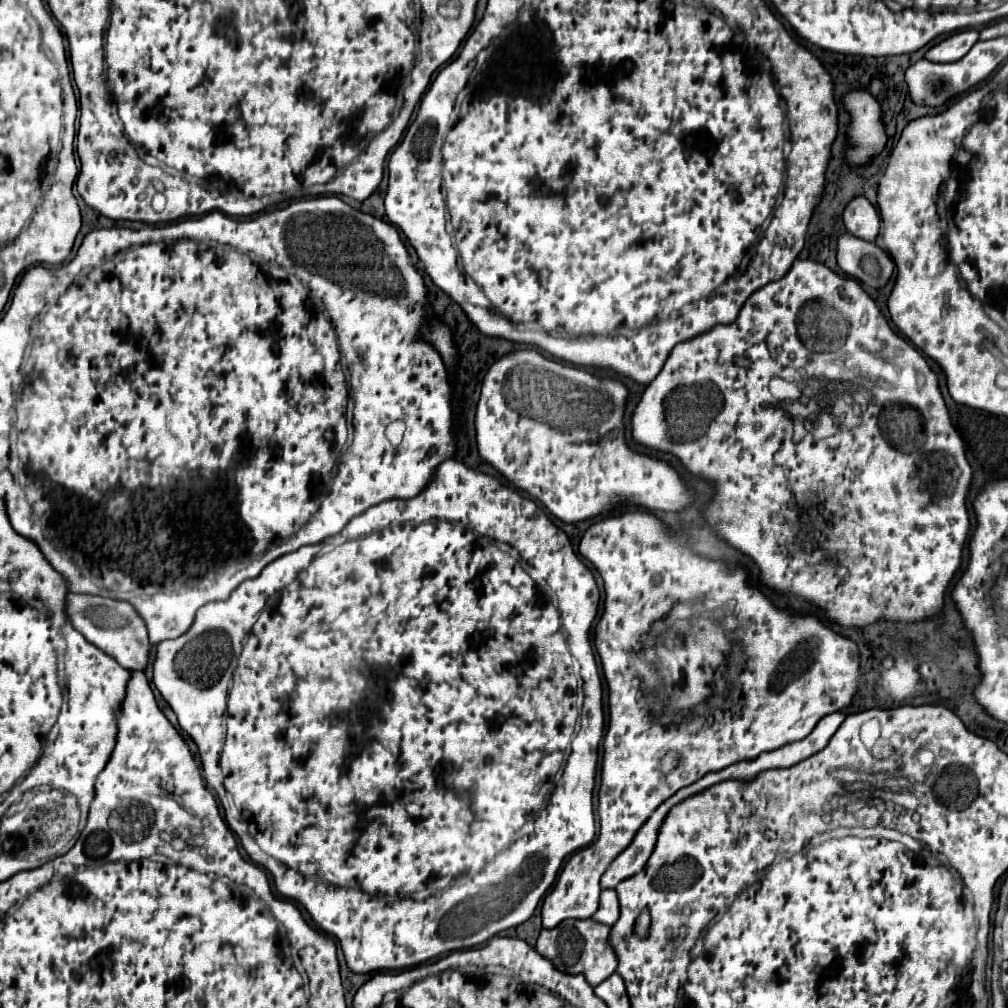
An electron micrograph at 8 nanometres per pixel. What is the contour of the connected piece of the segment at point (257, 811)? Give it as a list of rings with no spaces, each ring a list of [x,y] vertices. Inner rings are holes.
[[[446,460],[438,466],[434,480],[418,496],[410,500],[394,498],[368,508],[364,514],[352,518],[336,538],[324,540],[318,546],[304,546],[274,560],[258,578],[242,582],[226,602],[210,602],[202,606],[188,632],[156,646],[152,680],[176,712],[180,728],[198,744],[204,778],[208,786],[216,790],[220,804],[224,806],[226,822],[242,840],[246,850],[250,842],[258,846],[258,858],[254,858],[258,862],[254,864],[260,864],[272,874],[278,894],[300,902],[314,924],[340,942],[346,964],[352,972],[368,974],[378,970],[402,970],[424,964],[444,952],[484,944],[494,934],[526,922],[534,914],[540,898],[554,884],[564,858],[594,840],[592,792],[596,784],[598,744],[604,734],[602,682],[590,646],[590,628],[598,614],[598,604],[600,590],[592,572],[574,554],[566,532],[552,524],[534,500],[522,496],[512,486],[504,486],[496,476],[468,468],[458,460]],[[522,562],[540,572],[544,578],[542,582],[546,584],[538,586],[522,568]],[[230,636],[242,638],[236,638],[232,644]],[[234,656],[236,666],[232,678],[222,688],[222,664]],[[574,670],[580,670],[582,676],[586,696],[582,710],[578,708],[578,678]],[[580,712],[582,726],[580,732],[574,734]],[[214,736],[224,736],[218,758]],[[460,756],[462,776],[456,766]],[[562,764],[566,766],[562,772],[562,784],[558,784],[556,774]],[[422,890],[438,892],[426,900],[414,900],[412,894]]]

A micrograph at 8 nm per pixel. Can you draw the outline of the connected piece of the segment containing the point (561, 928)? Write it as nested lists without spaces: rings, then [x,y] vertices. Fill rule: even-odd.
[[[586,918],[586,920],[564,920],[556,928],[540,932],[536,950],[542,956],[550,958],[560,972],[584,974],[588,984],[596,986],[602,980],[606,980],[610,974],[614,974],[614,970],[618,966],[618,956],[616,956],[614,948],[610,946],[608,938],[610,938],[610,926],[598,924],[592,918]]]

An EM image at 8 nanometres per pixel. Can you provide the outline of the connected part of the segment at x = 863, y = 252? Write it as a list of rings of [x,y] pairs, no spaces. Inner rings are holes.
[[[850,232],[838,236],[836,258],[844,274],[872,288],[884,286],[894,272],[894,262],[882,248]]]

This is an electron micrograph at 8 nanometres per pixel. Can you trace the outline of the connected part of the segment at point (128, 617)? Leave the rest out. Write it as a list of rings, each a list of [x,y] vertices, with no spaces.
[[[68,594],[66,596],[66,616],[72,626],[86,636],[88,642],[96,644],[106,654],[114,656],[126,670],[144,670],[148,662],[150,642],[142,618],[128,602],[102,598],[94,594]]]

